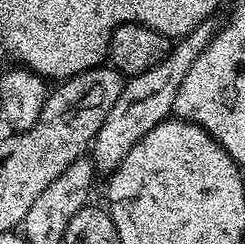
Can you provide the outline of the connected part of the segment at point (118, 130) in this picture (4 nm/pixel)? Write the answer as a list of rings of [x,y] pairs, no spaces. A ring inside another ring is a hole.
[[[210,18],[195,26],[185,36],[180,37],[170,47],[167,58],[159,62],[159,66],[151,66],[138,76],[131,76],[125,80],[123,90],[119,94],[119,102],[111,106],[111,114],[103,118],[103,126],[99,126],[99,134],[93,139],[91,145],[91,159],[94,169],[98,173],[112,174],[131,154],[131,150],[155,126],[170,119],[175,102],[175,94],[179,94],[179,86],[183,86],[183,78],[187,78],[187,70],[195,66],[195,58],[203,54],[203,50],[212,42],[219,27],[218,21]]]

